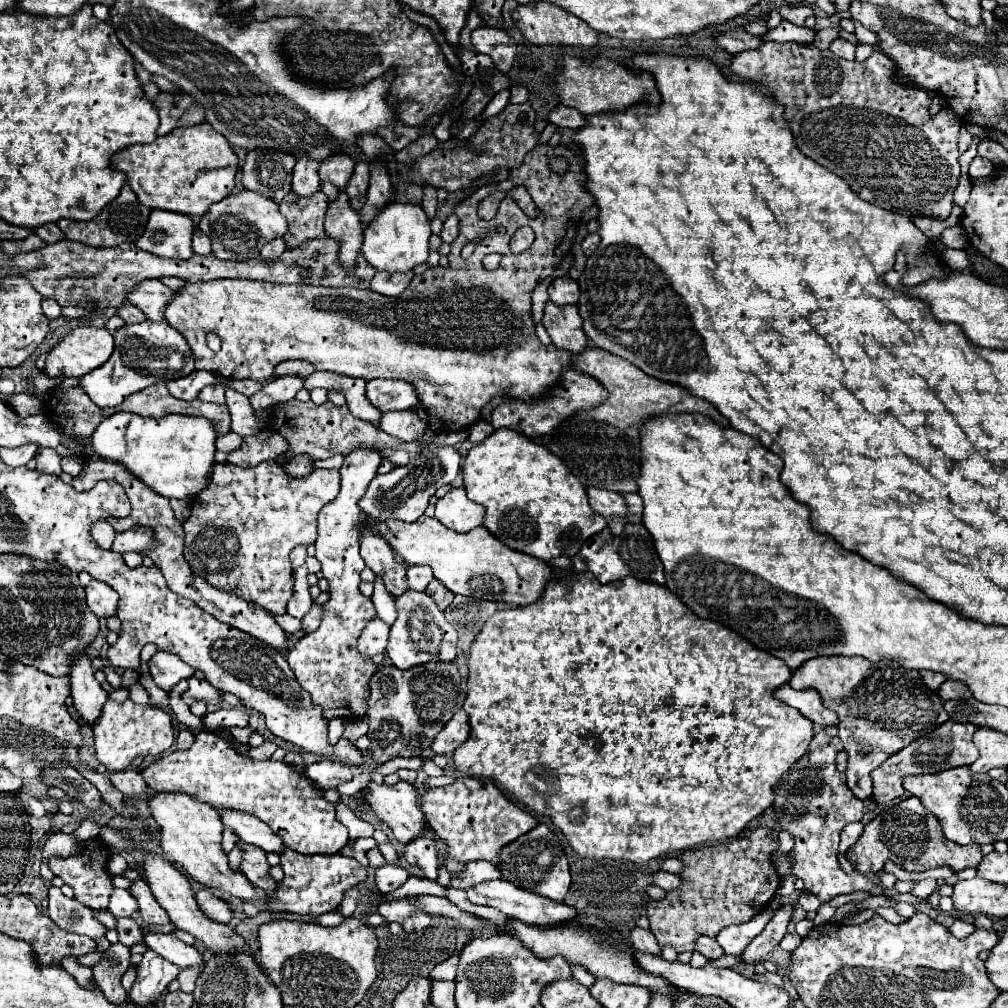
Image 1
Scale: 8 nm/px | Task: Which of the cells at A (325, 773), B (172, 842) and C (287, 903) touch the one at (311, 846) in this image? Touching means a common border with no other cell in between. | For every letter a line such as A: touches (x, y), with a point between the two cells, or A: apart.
A: touches (312, 782)
B: touches (188, 795)
C: touches (309, 854)

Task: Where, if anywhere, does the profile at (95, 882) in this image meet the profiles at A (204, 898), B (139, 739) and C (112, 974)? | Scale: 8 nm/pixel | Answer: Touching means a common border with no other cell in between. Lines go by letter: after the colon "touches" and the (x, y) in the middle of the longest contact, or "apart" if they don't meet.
A: apart
B: apart
C: apart

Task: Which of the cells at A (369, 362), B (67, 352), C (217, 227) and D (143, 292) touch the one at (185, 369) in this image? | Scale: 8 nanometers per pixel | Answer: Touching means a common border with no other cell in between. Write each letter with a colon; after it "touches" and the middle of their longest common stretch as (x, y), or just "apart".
A: touches (185, 340)
B: touches (105, 361)
C: apart
D: touches (155, 321)

